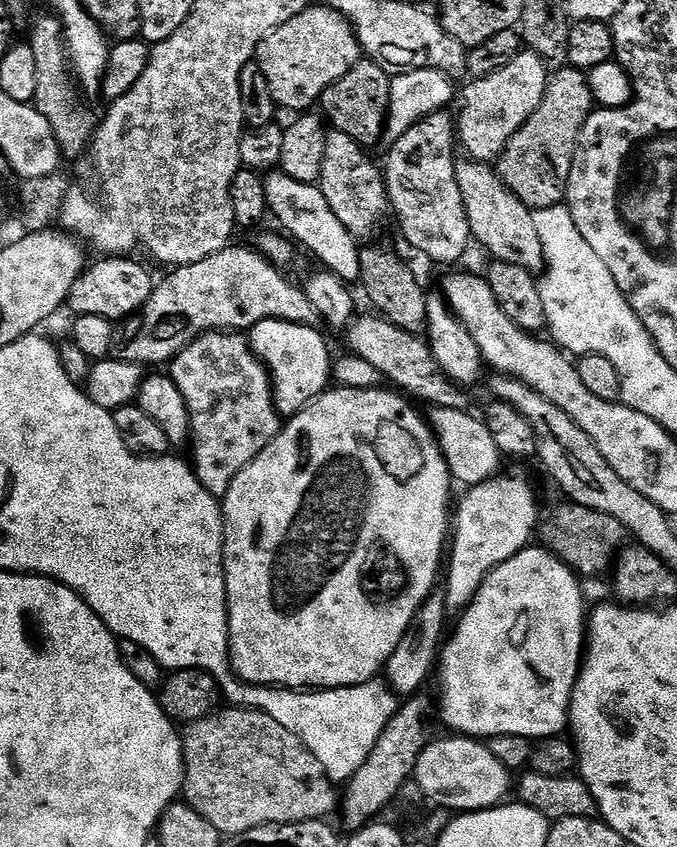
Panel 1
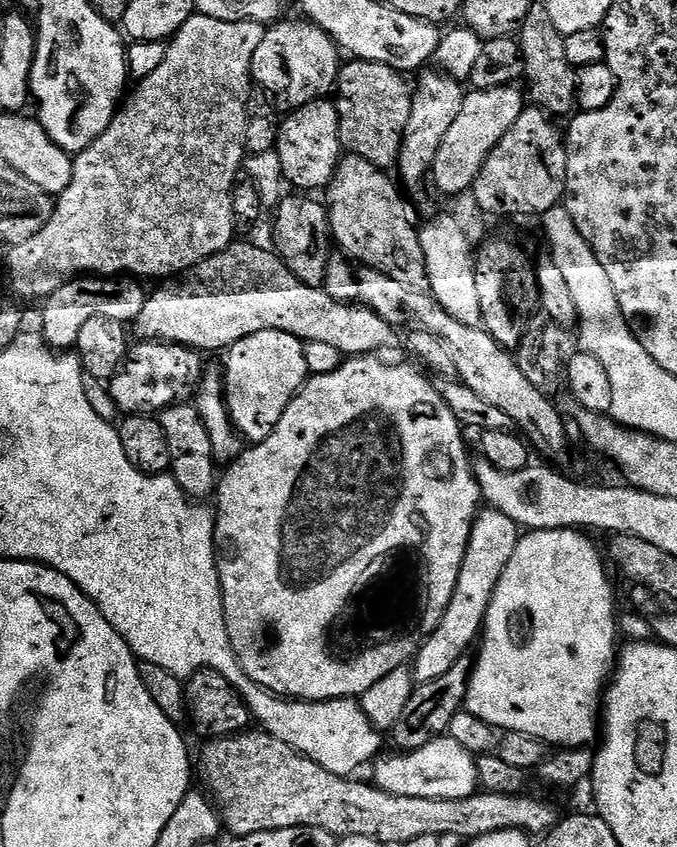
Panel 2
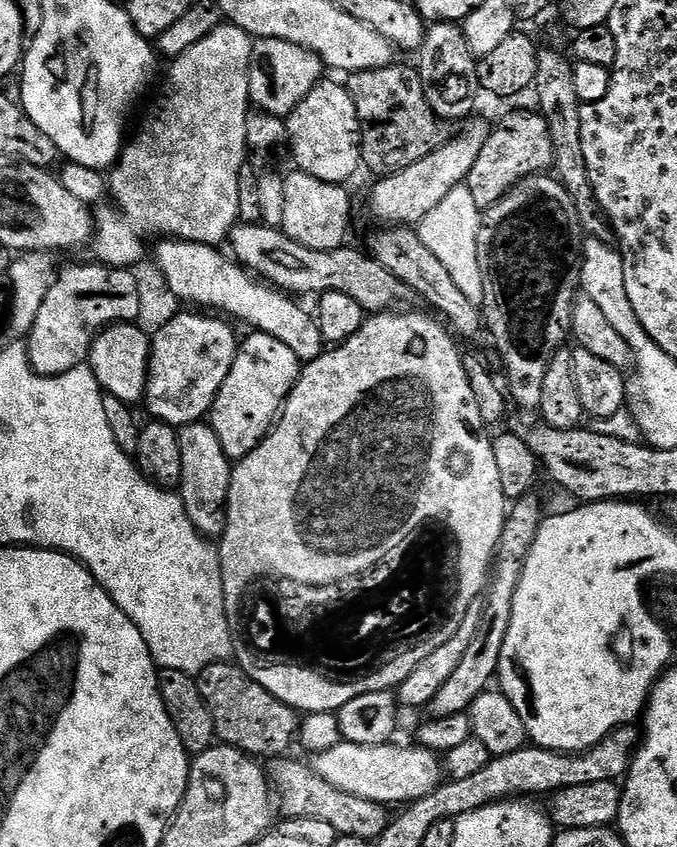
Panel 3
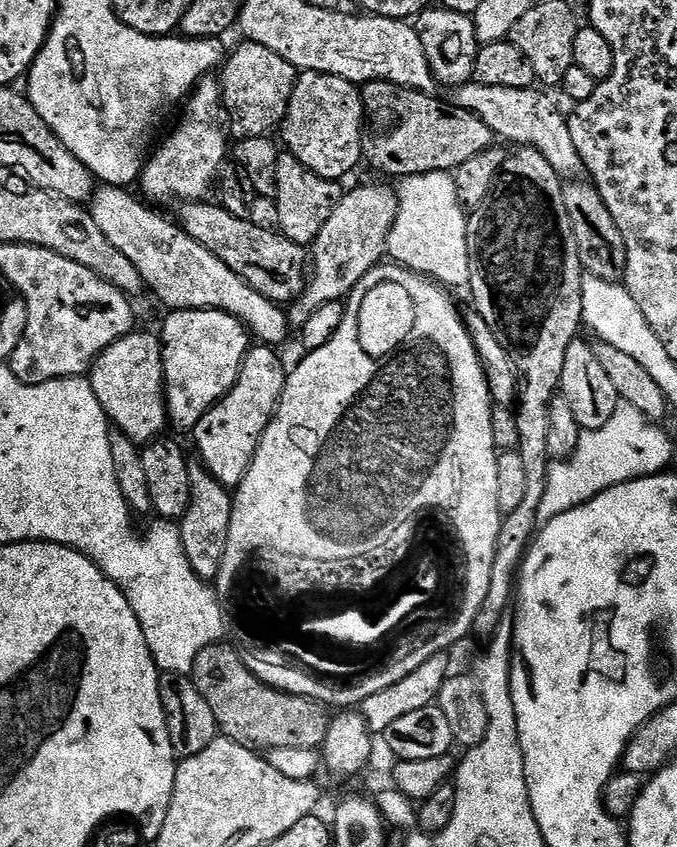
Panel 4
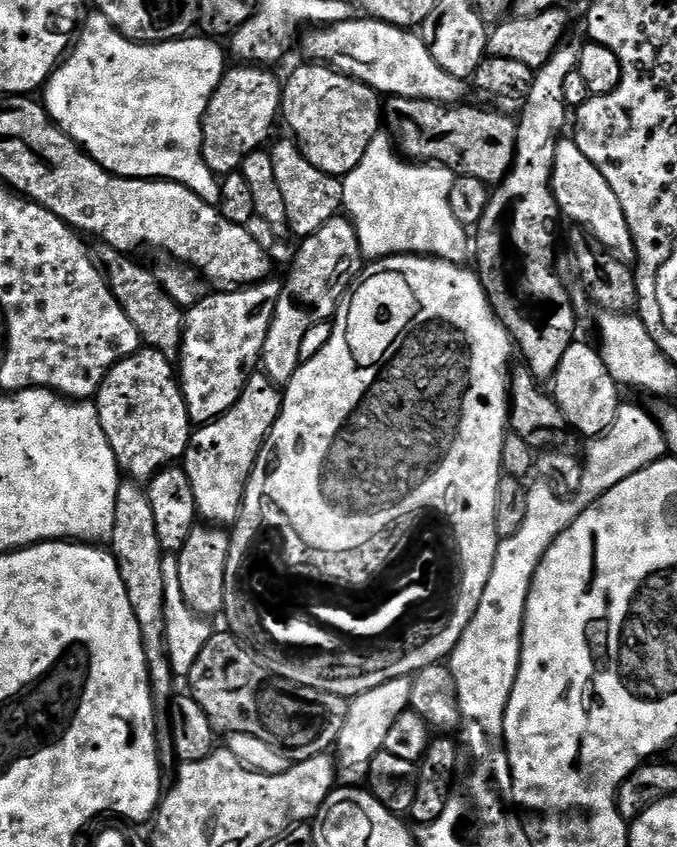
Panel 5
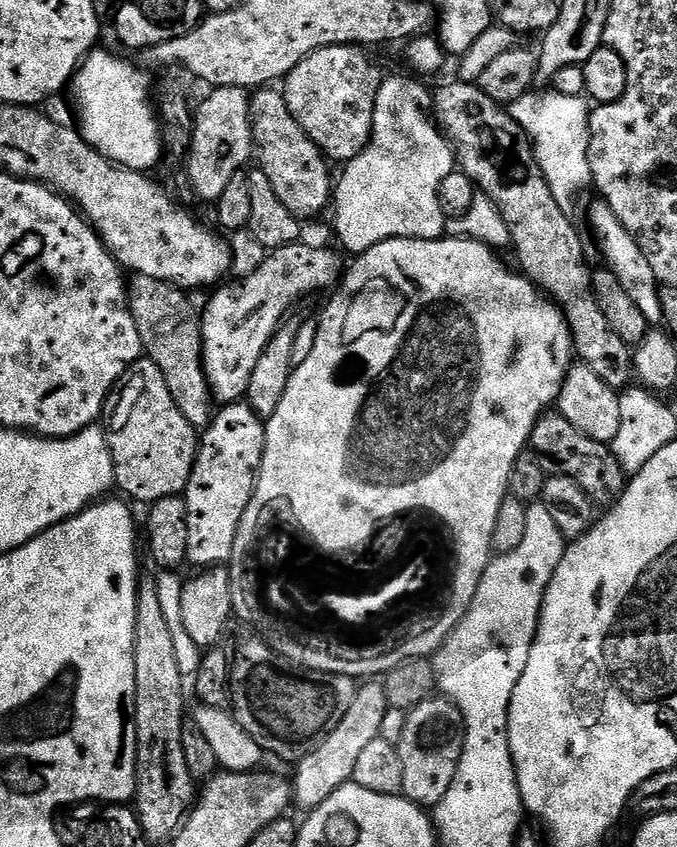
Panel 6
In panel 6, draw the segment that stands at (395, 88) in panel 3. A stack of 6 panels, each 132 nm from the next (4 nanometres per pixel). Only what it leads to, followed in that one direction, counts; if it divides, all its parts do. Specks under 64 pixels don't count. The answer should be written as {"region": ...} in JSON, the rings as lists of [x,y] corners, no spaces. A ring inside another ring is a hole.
{"region":[[[444,84],[434,92],[434,119],[439,129],[444,133],[455,152],[455,163],[459,171],[476,183],[477,189],[483,195],[490,197],[494,206],[502,214],[508,224],[511,247],[516,248],[516,260],[519,271],[527,276],[547,299],[551,300],[564,315],[564,321],[572,335],[574,356],[579,363],[590,366],[606,386],[617,390],[629,387],[633,379],[633,349],[614,330],[610,330],[610,322],[606,322],[606,314],[602,314],[602,306],[596,301],[596,291],[592,289],[590,267],[584,261],[584,252],[580,249],[580,240],[567,220],[565,209],[558,206],[552,191],[548,188],[540,168],[536,164],[536,155],[530,150],[525,151],[524,172],[519,168],[520,160],[516,157],[516,143],[522,140],[520,123],[516,121],[511,111],[505,105],[494,102],[481,90],[479,84]]]}

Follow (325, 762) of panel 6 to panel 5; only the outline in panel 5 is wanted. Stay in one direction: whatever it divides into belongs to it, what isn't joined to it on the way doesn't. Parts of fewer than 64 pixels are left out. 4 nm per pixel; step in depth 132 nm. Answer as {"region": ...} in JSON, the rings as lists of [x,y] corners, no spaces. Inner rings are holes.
{"region":[[[395,676],[348,700],[346,722],[342,722],[342,734],[338,734],[334,745],[334,756],[341,769],[366,766],[373,756],[384,751],[386,734],[393,728],[398,714],[409,711],[411,689],[409,677]]]}

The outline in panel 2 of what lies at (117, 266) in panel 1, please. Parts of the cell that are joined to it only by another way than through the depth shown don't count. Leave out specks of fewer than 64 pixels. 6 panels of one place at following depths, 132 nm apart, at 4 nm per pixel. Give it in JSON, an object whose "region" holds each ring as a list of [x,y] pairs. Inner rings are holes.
{"region":[[[84,274],[69,279],[43,301],[44,328],[42,335],[53,350],[72,350],[78,342],[78,333],[90,318],[114,318],[125,322],[135,321],[142,310],[146,292],[140,289],[141,281],[136,278],[117,278],[115,276],[97,276]]]}

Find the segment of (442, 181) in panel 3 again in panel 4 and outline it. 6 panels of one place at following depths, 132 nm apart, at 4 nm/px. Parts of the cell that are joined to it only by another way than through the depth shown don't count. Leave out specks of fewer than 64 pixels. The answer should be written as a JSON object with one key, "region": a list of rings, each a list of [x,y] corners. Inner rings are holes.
{"region":[[[370,184],[366,188],[356,188],[353,192],[345,191],[334,206],[330,218],[326,218],[326,226],[322,226],[318,238],[310,246],[310,275],[304,292],[287,309],[293,329],[303,328],[308,315],[320,306],[326,306],[331,300],[343,301],[365,274],[385,259],[396,210],[397,197],[384,188],[375,188]]]}

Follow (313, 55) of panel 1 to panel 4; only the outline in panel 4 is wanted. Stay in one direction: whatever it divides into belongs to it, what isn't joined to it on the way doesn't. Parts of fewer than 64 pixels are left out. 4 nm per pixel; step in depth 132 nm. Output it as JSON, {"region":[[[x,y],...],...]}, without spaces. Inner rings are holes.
{"region":[[[240,42],[236,49],[231,49],[230,55],[222,65],[222,73],[219,77],[220,92],[224,95],[224,110],[230,121],[230,132],[233,137],[245,140],[246,138],[258,138],[275,133],[284,123],[284,115],[288,109],[288,103],[292,97],[292,91],[296,85],[298,70],[286,58],[278,58],[274,50],[266,50],[266,46],[251,42]]]}

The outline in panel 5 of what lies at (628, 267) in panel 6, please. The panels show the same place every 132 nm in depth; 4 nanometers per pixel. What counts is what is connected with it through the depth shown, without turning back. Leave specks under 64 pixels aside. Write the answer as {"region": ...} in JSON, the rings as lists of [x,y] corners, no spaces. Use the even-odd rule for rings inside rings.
{"region":[[[561,139],[556,146],[556,157],[552,163],[552,191],[556,193],[556,201],[561,213],[573,221],[596,241],[597,245],[608,249],[623,263],[631,263],[636,256],[636,247],[630,234],[630,226],[626,226],[626,214],[622,214],[622,205],[614,190],[610,190],[610,182],[602,178],[598,166],[578,150],[575,139]]]}

